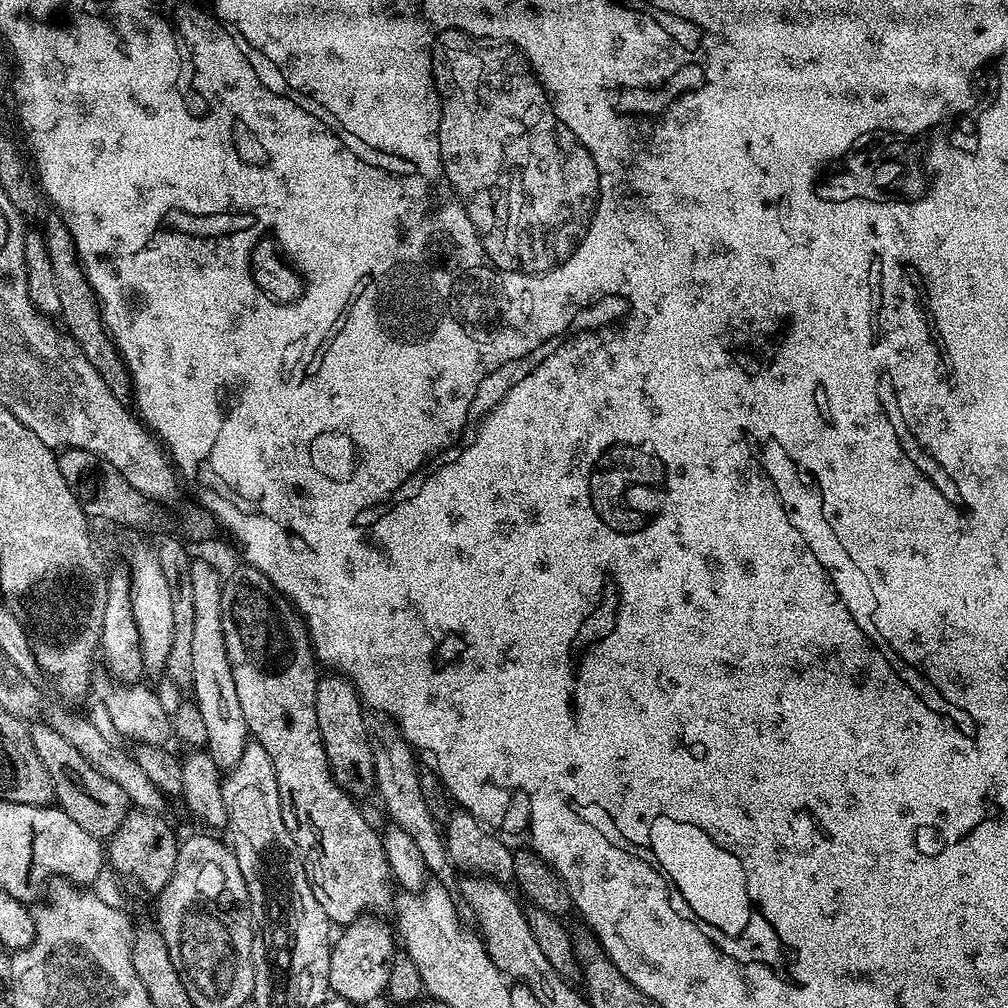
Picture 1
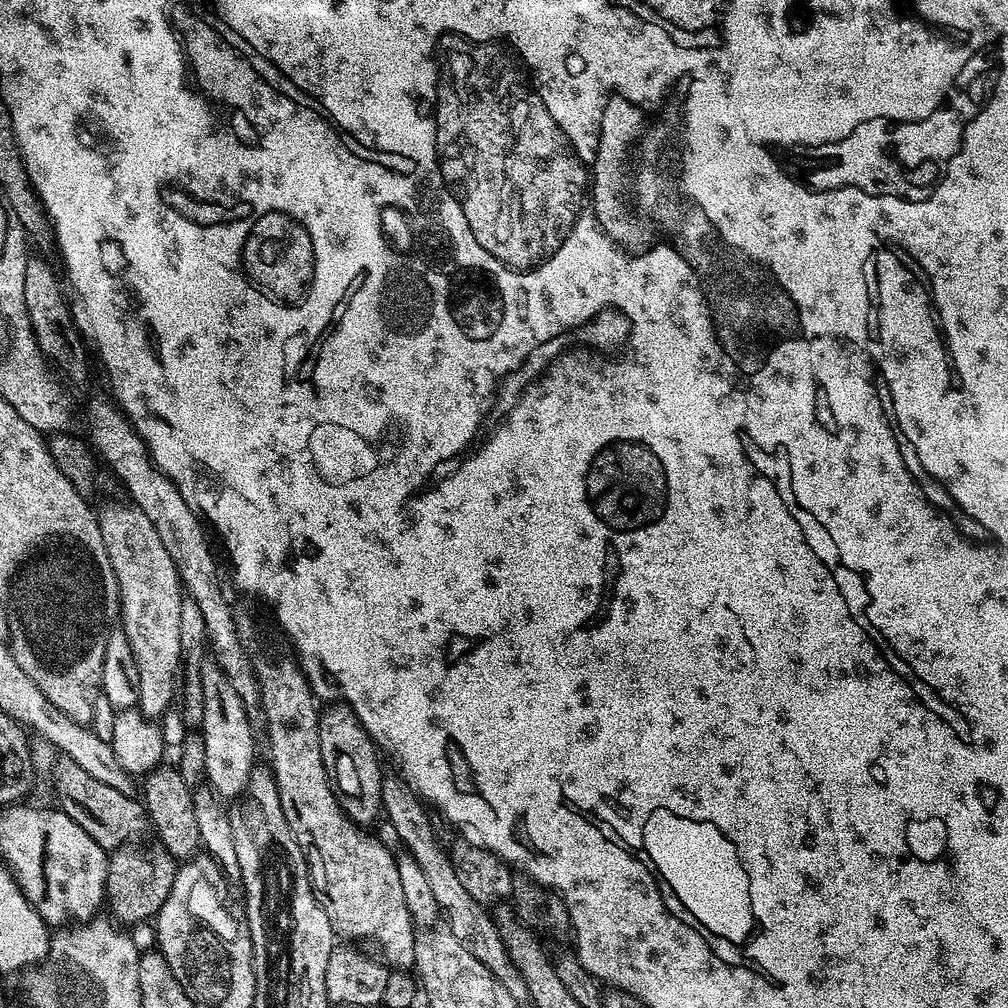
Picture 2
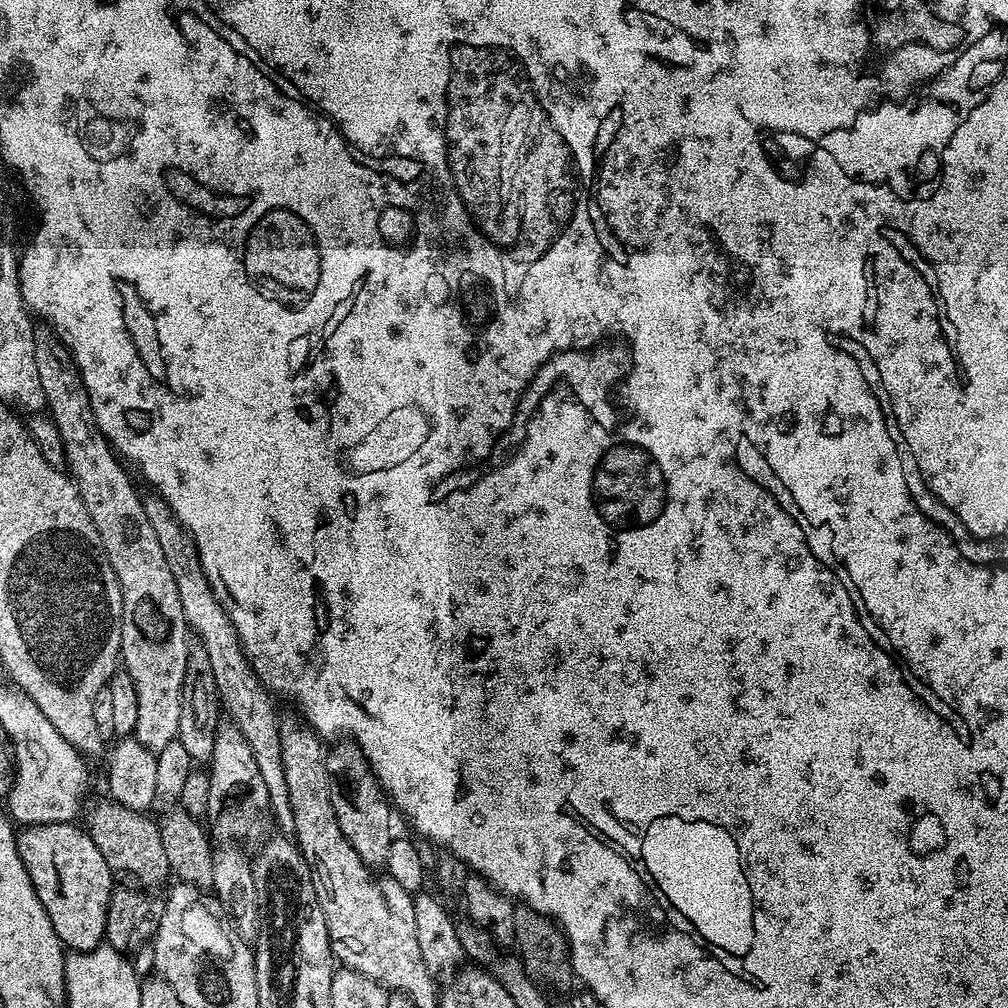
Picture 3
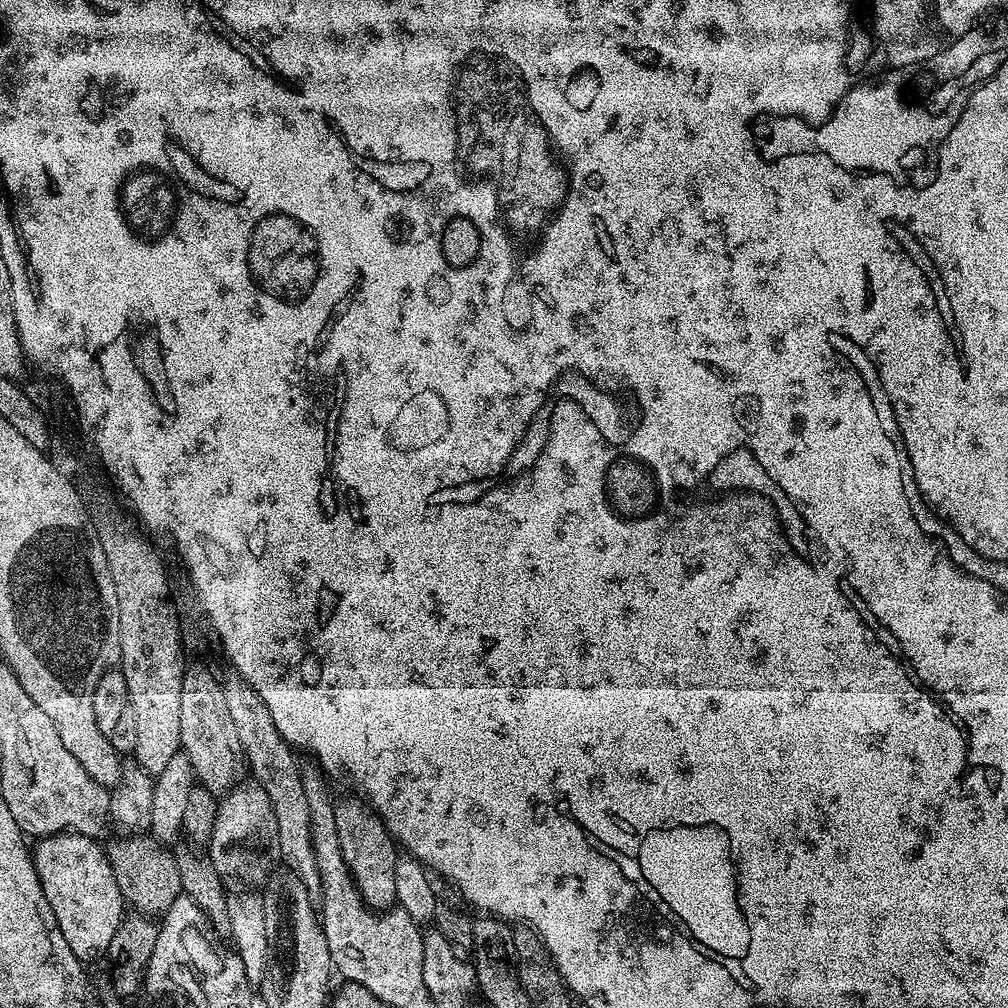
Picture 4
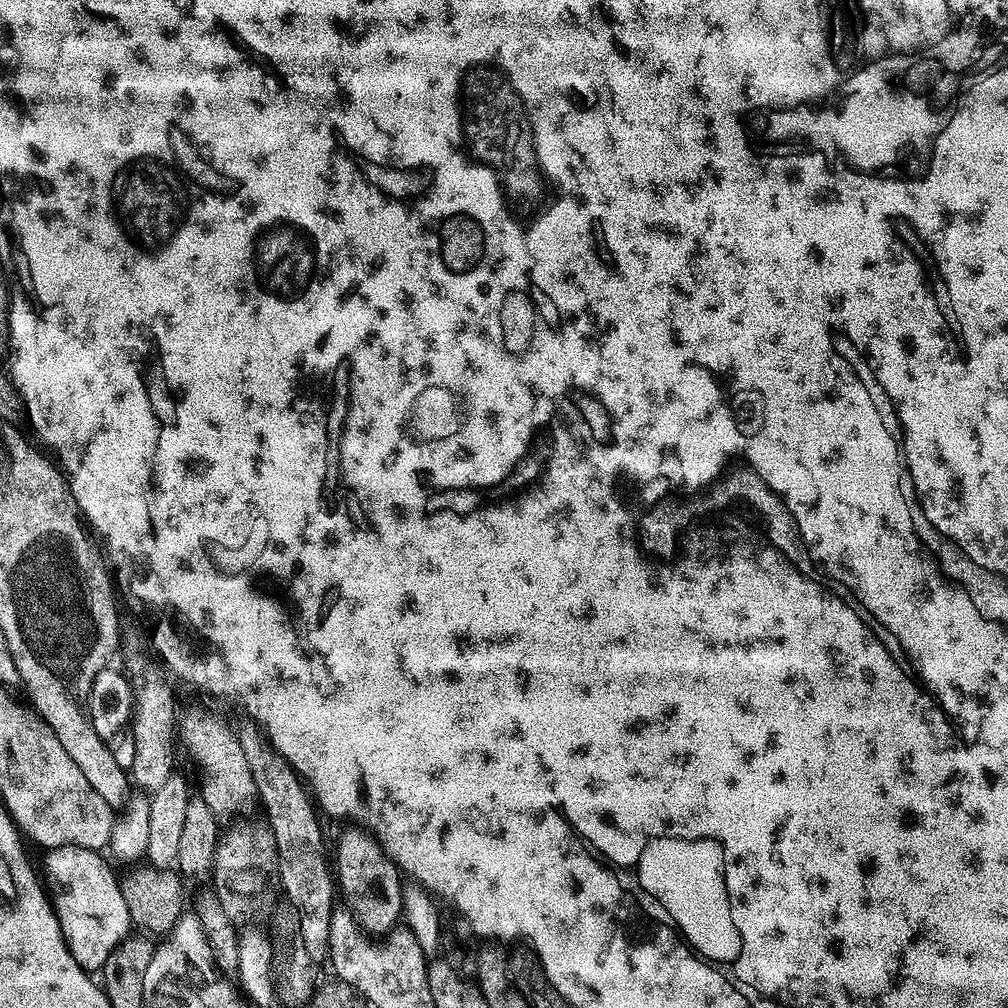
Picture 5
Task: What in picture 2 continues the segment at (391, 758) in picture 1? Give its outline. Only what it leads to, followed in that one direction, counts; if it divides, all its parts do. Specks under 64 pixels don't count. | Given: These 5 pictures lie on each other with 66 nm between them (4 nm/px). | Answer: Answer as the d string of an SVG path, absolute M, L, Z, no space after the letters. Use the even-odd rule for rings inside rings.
M394 776L384 780L382 798L382 810L386 820L388 816L395 834L406 846L407 855L412 856L414 862L418 862L418 866L422 866L423 872L426 873L434 894L434 902L438 902L443 919L448 919L448 931L454 934L454 938L464 949L474 954L474 958L478 958L478 962L482 962L482 966L486 966L486 970L490 970L490 974L494 974L494 978L498 978L498 982L502 982L502 986L506 986L506 991L509 992L510 998L514 998L516 1005L531 1005L530 990L526 990L526 981L523 980L522 974L518 974L518 966L514 966L508 956L501 929L498 924L496 928L495 922L484 913L487 911L475 902L465 887L458 882L451 855L443 850L425 805L407 784Z

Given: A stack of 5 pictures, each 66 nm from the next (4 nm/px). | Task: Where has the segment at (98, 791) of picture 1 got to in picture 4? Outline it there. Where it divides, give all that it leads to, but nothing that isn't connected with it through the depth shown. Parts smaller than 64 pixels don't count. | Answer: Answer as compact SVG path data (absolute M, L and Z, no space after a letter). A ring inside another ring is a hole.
M128 838L125 844L107 845L106 848L120 892L125 901L143 915L163 915L183 893L179 863L163 850L165 849L152 838Z

